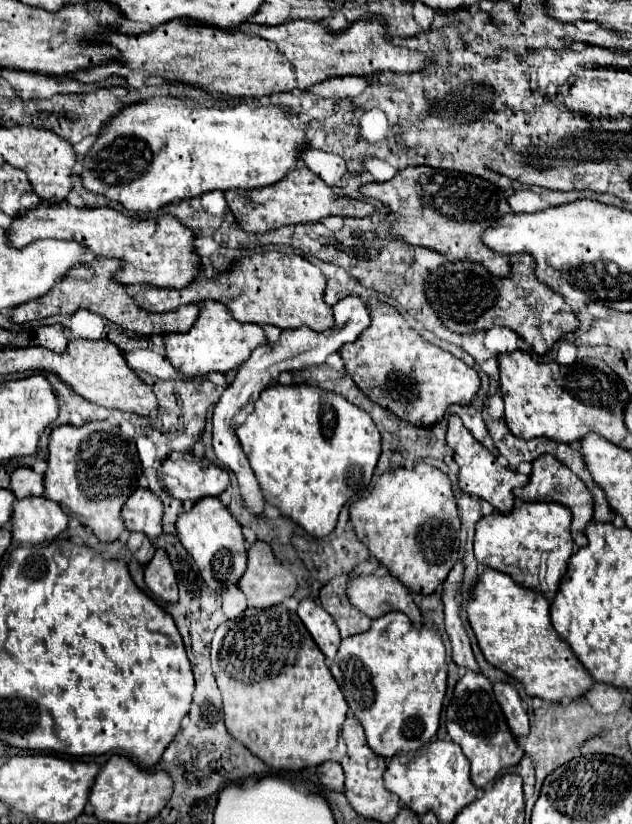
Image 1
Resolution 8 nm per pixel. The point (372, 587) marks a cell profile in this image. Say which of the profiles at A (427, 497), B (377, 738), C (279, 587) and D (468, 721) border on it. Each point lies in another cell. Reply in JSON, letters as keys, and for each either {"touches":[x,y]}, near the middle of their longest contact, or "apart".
{"A":{"touches":[398,580]},"B":{"touches":[404,614]},"C":"apart","D":"apart"}

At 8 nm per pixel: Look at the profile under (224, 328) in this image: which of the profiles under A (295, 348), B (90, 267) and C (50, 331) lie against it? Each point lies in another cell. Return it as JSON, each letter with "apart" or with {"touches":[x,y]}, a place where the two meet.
{"A":{"touches":[251,352]},"B":{"touches":[188,329]},"C":"apart"}

